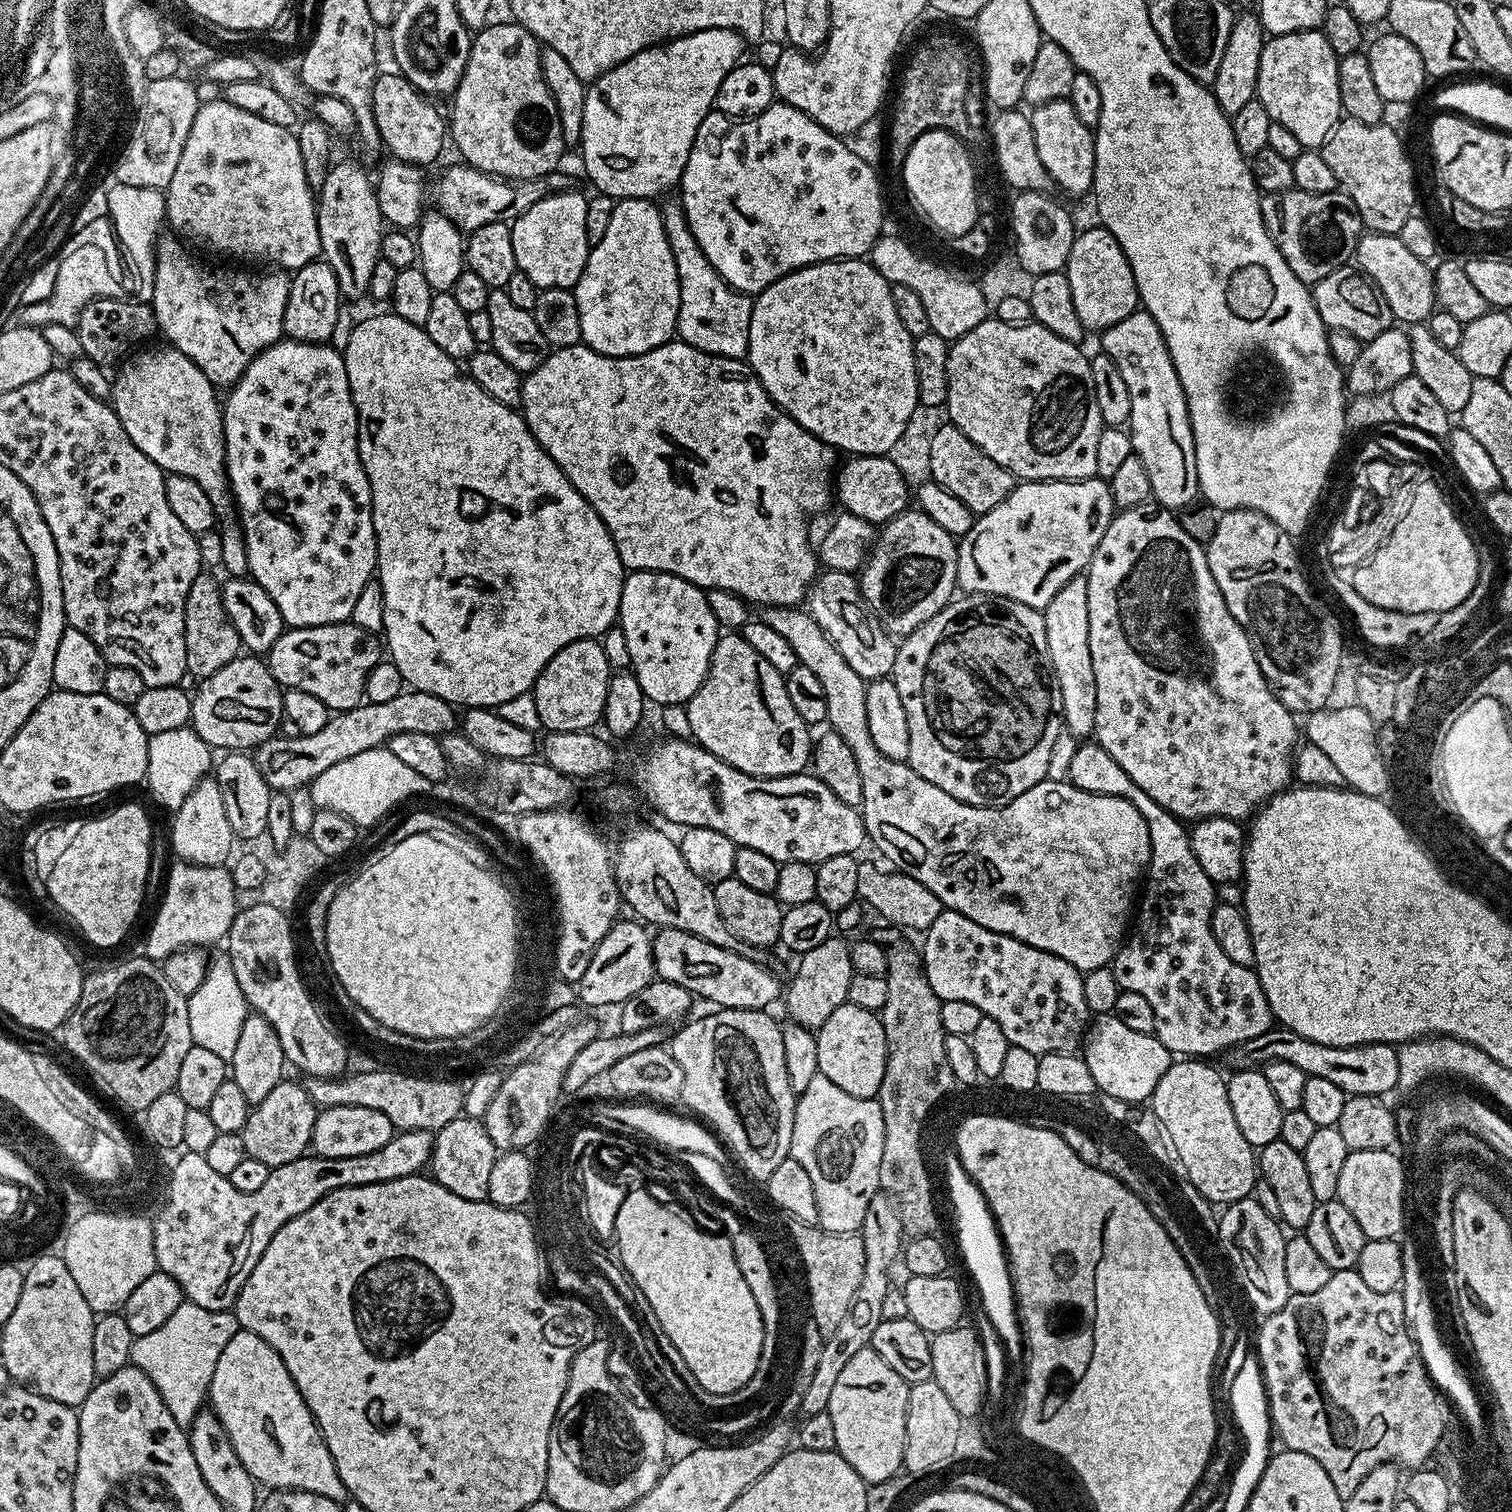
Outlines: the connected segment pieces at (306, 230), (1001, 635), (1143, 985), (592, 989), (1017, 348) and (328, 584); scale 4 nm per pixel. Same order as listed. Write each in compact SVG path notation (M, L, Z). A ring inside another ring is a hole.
M217 98L209 102L201 103L200 109L196 112L194 118L194 126L190 126L190 138L186 138L186 146L182 150L182 158L178 158L178 170L174 170L174 178L170 178L166 189L166 220L170 225L172 223L171 231L179 234L185 241L193 242L197 240L200 244L205 244L208 248L213 248L216 252L221 252L224 256L237 256L240 260L265 260L265 265L275 266L280 270L295 270L311 264L313 260L317 259L321 255L320 250L320 235L318 234L318 222L316 221L316 200L314 199L314 189L308 185L308 179L306 178L306 166L302 166L302 150L298 146L296 141L296 133L292 128L283 128L282 126L274 126L274 122L270 122L266 118L258 118L258 114L250 114L246 110L242 110L236 104L232 104L228 100L223 98Z
M964 594L961 597L961 600L953 599L941 612L934 614L934 618L899 641L890 678L894 686L898 686L898 698L902 698L902 706L906 709L906 726L910 726L910 754L906 761L909 766L922 778L926 778L926 782L934 782L938 790L946 790L950 798L958 798L958 802L979 808L1001 808L1014 802L1018 794L1026 794L1030 786L1049 775L1052 751L1056 748L1060 732L1062 736L1062 690L1058 690L1050 646L1046 646L1046 626L1041 609L1014 602L1005 596Z
M1081 744L1084 745L1073 754L1072 761L1068 764L1067 779L1075 788L1129 800L1148 823L1152 847L1152 863L1146 869L1146 887L1138 900L1138 915L1135 917L1134 927L1127 939L1121 943L1110 965L1114 978L1118 978L1123 991L1137 992L1142 994L1142 998L1146 998L1146 1002L1149 1002L1154 1010L1156 1019L1154 1035L1173 1054L1184 1058L1212 1058L1208 1056L1214 1055L1215 1052L1227 1053L1228 1049L1236 1044L1258 1038L1273 1027L1274 1017L1255 971L1246 966L1238 966L1238 962L1230 962L1230 958L1226 958L1226 953L1222 951L1222 946L1218 946L1210 930L1210 918L1218 903L1217 885L1199 866L1198 859L1191 850L1189 829L1177 817L1158 806L1154 798L1146 795L1133 782L1130 774L1126 774L1126 770L1122 770L1122 766L1118 766L1118 762L1110 758L1110 754L1106 754L1101 744Z
M617 919L606 938L598 942L590 958L590 966L586 966L586 974L582 974L578 982L578 1000L585 1009L604 1008L607 1004L623 1005L624 1001L638 994L642 986L654 979L652 936L649 929L635 919L624 919Z
M989 318L970 334L951 341L948 350L947 419L962 430L994 462L1024 482L1046 480L1090 480L1096 476L1098 434L1106 426L1094 398L1091 359L1084 357L1080 344L1066 342L1038 323L1006 326Z
M281 338L266 350L262 350L252 359L250 366L240 375L240 379L231 385L228 401L225 399L222 404L222 415L224 418L224 453L226 454L226 466L228 467L228 482L232 489L232 498L238 509L238 519L244 528L244 545L248 551L248 571L251 579L259 583L266 594L274 600L274 605L278 606L285 625L289 629L304 627L320 627L327 624L343 624L351 621L351 611L354 609L354 602L358 600L358 594L362 594L362 586L366 586L369 580L373 579L377 571L376 566L376 535L374 534L374 518L372 517L372 491L370 482L366 478L366 470L360 461L358 454L358 418L356 417L356 407L354 398L350 394L350 378L346 374L346 362L344 361L343 351L339 347L332 348L331 343L326 344L307 344L301 340L290 340Z

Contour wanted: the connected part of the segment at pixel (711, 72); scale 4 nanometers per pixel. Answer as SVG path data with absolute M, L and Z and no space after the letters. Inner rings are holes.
M702 30L689 36L678 36L675 40L656 45L655 48L647 48L638 54L634 54L626 62L614 66L606 74L602 74L597 80L591 81L587 85L586 110L582 110L582 134L578 151L584 155L584 172L592 179L592 184L597 193L619 198L620 200L652 200L660 196L663 192L668 192L679 185L682 174L686 170L686 162L690 158L690 150L694 146L694 138L698 134L698 126L708 117L708 113L713 111L716 103L716 95L723 79L730 74L732 68L741 63L745 41L740 39L739 32L730 30Z

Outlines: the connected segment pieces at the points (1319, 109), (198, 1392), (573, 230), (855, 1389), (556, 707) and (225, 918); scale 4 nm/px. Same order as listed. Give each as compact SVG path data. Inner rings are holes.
M1323 31L1291 32L1271 37L1262 50L1262 62L1258 62L1258 82L1256 83L1256 99L1266 106L1266 114L1274 122L1286 126L1294 138L1305 149L1319 149L1324 139L1342 119L1340 95L1338 94L1338 66L1340 61L1330 50L1330 42L1326 42Z
M183 1302L162 1326L150 1334L142 1334L132 1341L131 1363L140 1368L154 1382L166 1410L174 1414L174 1422L188 1430L208 1398L208 1387L214 1378L214 1366L226 1342L238 1330L235 1311L206 1310L197 1304Z
M576 191L554 192L511 221L516 267L533 284L533 289L575 289L578 278L582 278L590 251L586 238L588 196Z
M870 1346L858 1350L858 1354L846 1362L842 1374L838 1374L838 1382L834 1382L827 1412L834 1421L836 1451L868 1484L886 1482L886 1478L901 1471L904 1447L908 1445L906 1406L909 1387Z
M596 638L570 642L570 646L562 646L562 650L558 650L558 654L554 654L550 662L546 662L531 691L534 702L538 705L541 729L548 732L587 732L595 729L595 724L601 723L606 706L610 669L608 670L608 652L600 643Z
M175 861L171 868L164 898L151 926L143 953L149 960L165 961L170 955L184 949L204 948L218 940L223 941L240 909L232 871L225 865L203 867Z

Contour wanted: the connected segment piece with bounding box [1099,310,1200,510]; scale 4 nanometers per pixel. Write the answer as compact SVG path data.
M1137 310L1122 322L1099 333L1099 351L1118 366L1126 386L1130 386L1130 418L1128 433L1134 455L1146 466L1150 480L1151 499L1169 510L1185 508L1197 499L1200 491L1198 470L1194 458L1194 434L1188 417L1188 403L1174 370L1162 330L1150 313Z

